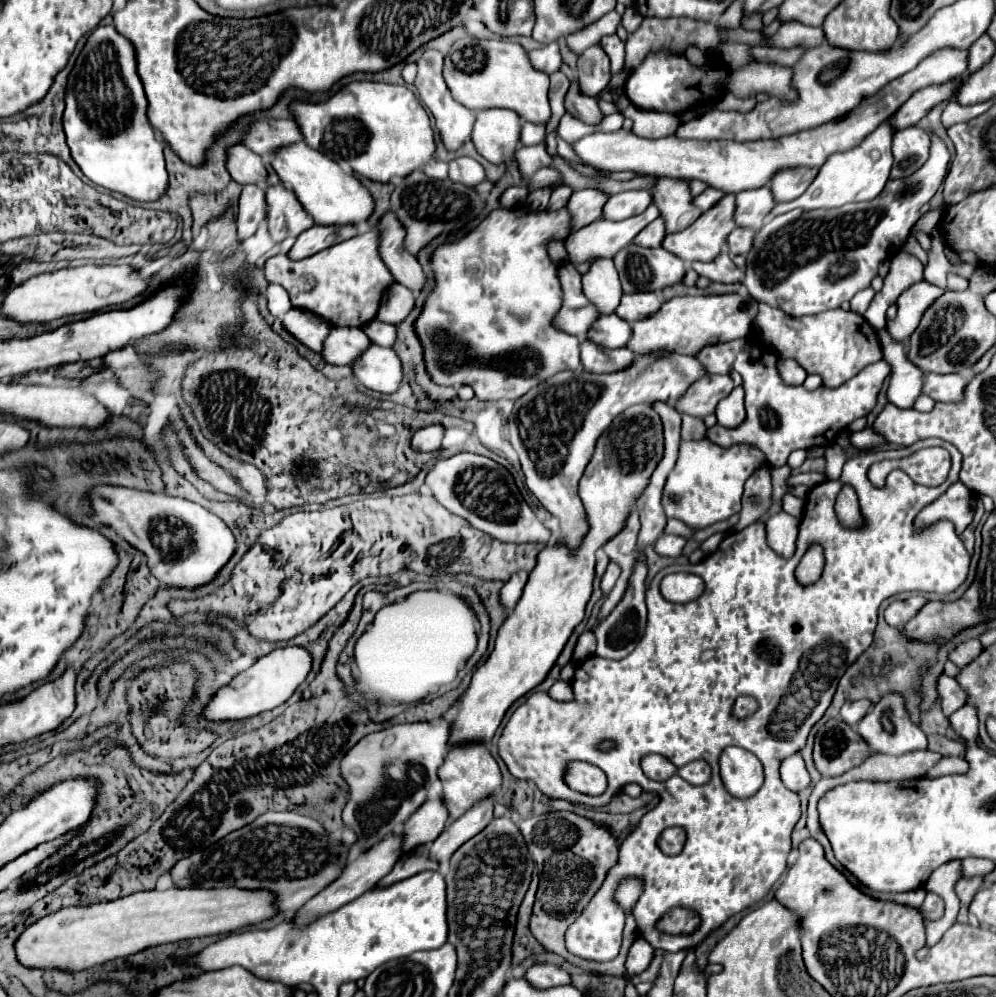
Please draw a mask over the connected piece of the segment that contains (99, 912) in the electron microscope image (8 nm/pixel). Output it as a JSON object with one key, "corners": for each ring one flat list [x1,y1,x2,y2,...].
{"corners":[[239,888,143,890,109,902,67,906,39,918,15,940,15,956,27,968,55,968,71,974,157,944,235,932,247,924,271,918,275,912,273,898,267,892,245,892]]}

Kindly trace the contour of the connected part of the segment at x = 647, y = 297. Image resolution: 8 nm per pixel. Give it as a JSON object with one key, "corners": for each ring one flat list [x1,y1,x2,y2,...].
{"corners":[[635,292,635,294,623,294,621,304,617,306,615,314,623,320,627,320,629,324,649,318,651,314,655,314,663,304,661,294,655,292]]}

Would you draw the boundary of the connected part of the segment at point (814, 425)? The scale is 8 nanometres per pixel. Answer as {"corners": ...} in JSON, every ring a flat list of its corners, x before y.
{"corners":[[751,338,707,344,695,354,695,358,709,374,729,374,731,370,739,372,745,388,745,422,741,422,737,428,725,428,717,424,707,430,707,438,723,448,739,442,753,444,765,454,771,466,783,466,793,450,809,450,813,446,827,448,835,444,835,438,845,432,853,420,867,416,875,408,883,380,889,376,889,364,879,360,865,366,857,376,839,388,819,386,817,390,809,392,803,386,785,384,777,370,777,352,763,344,755,344]]}

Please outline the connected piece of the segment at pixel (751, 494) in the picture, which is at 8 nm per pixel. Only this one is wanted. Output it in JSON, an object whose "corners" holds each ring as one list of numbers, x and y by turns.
{"corners":[[761,466,753,472,753,476,745,484,743,494,743,510,735,530,743,530,749,524,757,522,771,504,771,470,769,466]]}

